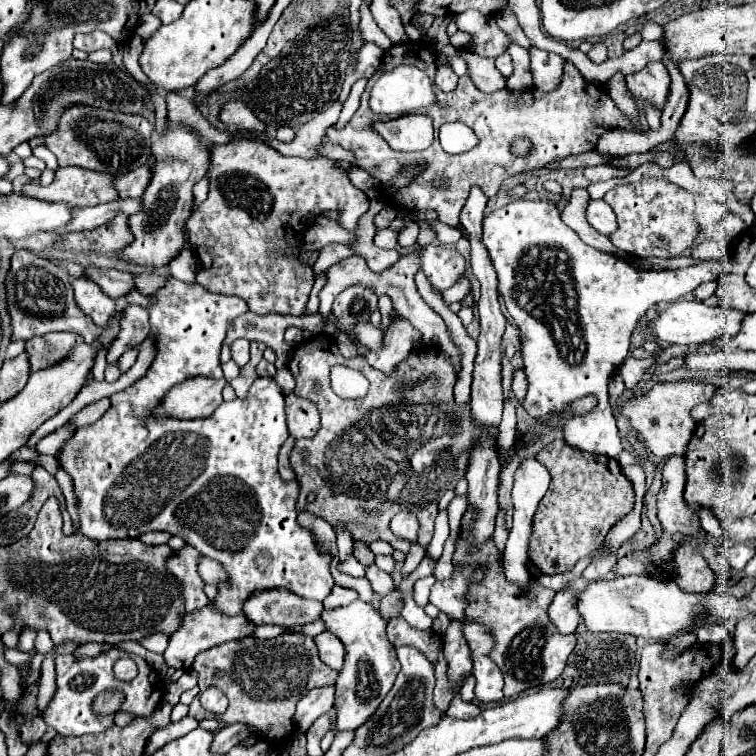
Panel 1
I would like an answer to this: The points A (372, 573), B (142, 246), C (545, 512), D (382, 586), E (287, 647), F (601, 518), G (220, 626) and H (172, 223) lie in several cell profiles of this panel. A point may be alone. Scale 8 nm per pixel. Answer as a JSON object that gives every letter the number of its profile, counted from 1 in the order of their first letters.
{"A":1,"B":2,"C":3,"D":1,"E":4,"F":3,"G":5,"H":2}

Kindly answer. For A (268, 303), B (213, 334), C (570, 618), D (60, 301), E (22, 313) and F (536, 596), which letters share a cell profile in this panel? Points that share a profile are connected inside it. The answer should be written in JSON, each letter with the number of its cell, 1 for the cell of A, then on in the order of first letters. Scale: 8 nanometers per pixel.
{"A":1,"B":2,"C":3,"D":4,"E":4,"F":5}

